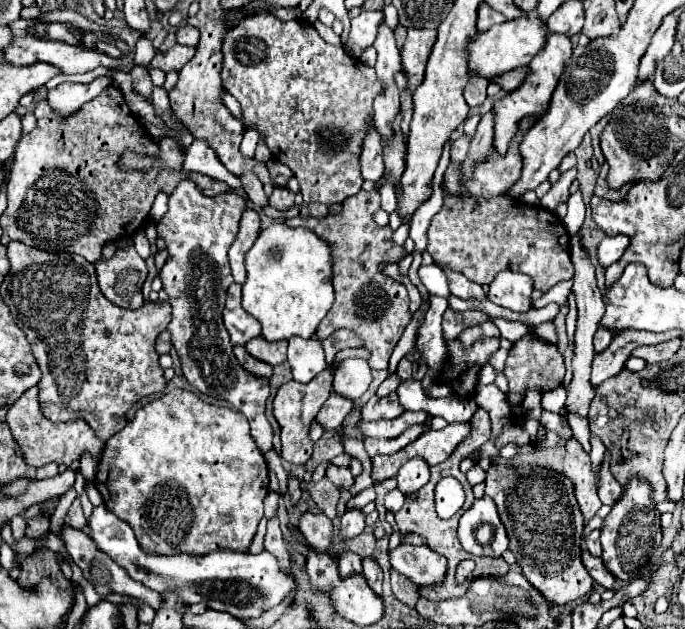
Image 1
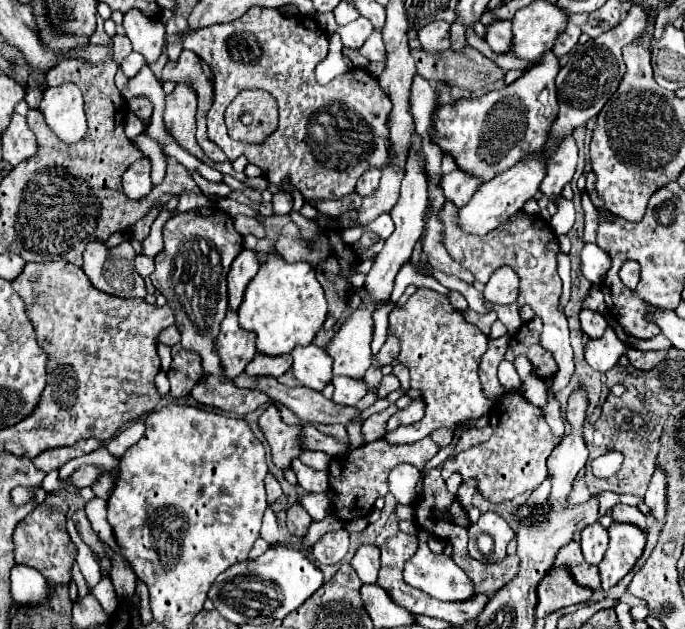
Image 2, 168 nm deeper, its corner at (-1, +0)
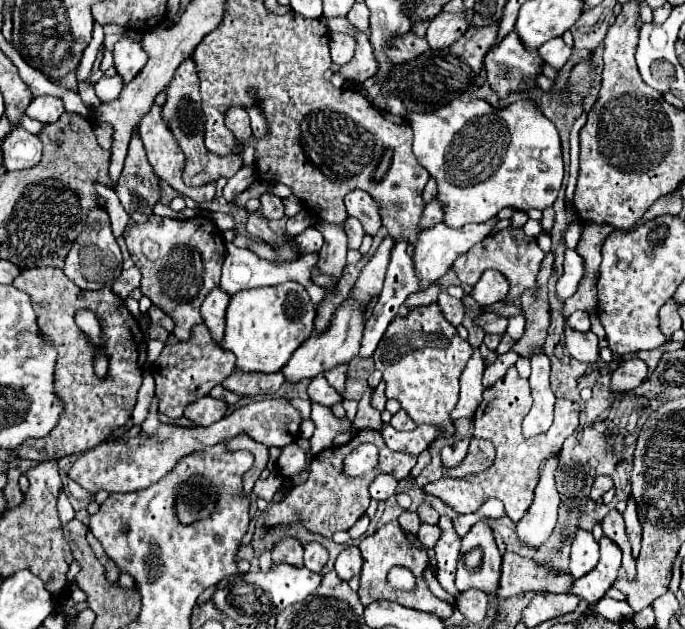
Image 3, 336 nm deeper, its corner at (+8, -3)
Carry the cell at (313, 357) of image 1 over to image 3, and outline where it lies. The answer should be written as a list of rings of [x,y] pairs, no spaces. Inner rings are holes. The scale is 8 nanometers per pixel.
[[[324,375],[310,379],[308,397],[310,397],[312,403],[320,403],[320,405],[326,405],[326,407],[330,407],[330,405],[334,405],[336,401],[340,401],[338,393],[334,393],[334,389],[330,389],[328,381],[324,379]]]

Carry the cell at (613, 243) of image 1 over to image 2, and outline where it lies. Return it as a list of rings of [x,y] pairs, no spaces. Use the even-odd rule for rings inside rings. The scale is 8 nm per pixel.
[[[585,244],[579,252],[579,270],[591,282],[599,284],[609,268],[607,252],[601,250],[597,244]]]

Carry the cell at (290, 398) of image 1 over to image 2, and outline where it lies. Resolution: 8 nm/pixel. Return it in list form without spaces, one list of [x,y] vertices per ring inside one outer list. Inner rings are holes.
[[[267,406],[267,410],[259,416],[257,420],[265,440],[271,446],[271,460],[277,468],[289,468],[291,460],[297,458],[301,454],[299,448],[299,426],[287,426],[281,416],[279,410],[275,406]]]

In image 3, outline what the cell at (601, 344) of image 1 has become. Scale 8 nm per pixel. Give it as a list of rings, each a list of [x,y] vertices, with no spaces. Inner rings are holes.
[[[572,313],[568,317],[568,327],[576,331],[590,331],[590,319],[586,313]]]

